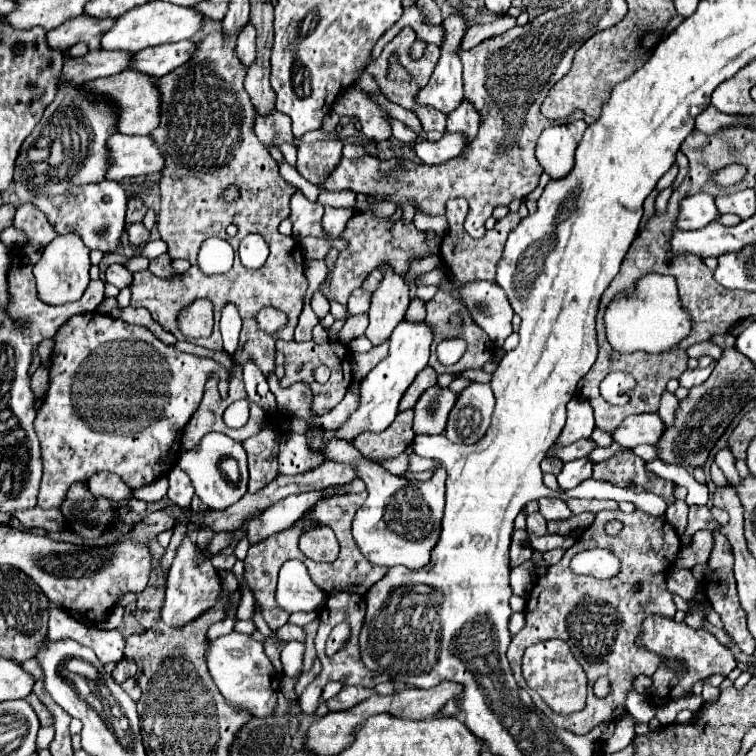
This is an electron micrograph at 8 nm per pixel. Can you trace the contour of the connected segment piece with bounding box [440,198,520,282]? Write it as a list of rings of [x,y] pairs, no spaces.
[[[452,198],[450,202],[446,202],[446,220],[448,220],[448,234],[442,240],[440,246],[440,258],[446,266],[450,266],[450,270],[456,274],[458,282],[470,282],[470,280],[490,280],[494,282],[494,274],[496,274],[496,264],[502,258],[504,252],[504,242],[508,238],[508,232],[520,222],[518,214],[508,212],[504,218],[500,218],[496,222],[496,226],[492,230],[488,230],[480,240],[470,238],[470,234],[466,234],[464,230],[464,218],[468,214],[468,202],[464,198]]]

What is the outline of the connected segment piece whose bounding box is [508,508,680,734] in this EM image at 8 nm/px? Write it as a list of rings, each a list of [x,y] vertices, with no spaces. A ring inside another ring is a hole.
[[[604,510],[596,514],[596,520],[586,528],[578,544],[574,544],[562,560],[548,568],[546,576],[538,578],[536,586],[528,594],[528,604],[524,610],[526,624],[512,638],[508,648],[508,660],[514,672],[514,678],[520,688],[526,688],[520,674],[520,658],[524,650],[536,642],[560,638],[566,640],[574,658],[588,674],[588,700],[582,712],[570,716],[552,714],[552,722],[574,734],[590,732],[598,722],[618,720],[626,712],[626,696],[634,688],[632,682],[636,676],[652,676],[662,664],[662,658],[642,646],[636,646],[636,638],[642,630],[644,618],[650,614],[662,614],[664,618],[674,618],[676,606],[672,594],[666,590],[666,570],[674,568],[676,556],[680,552],[680,538],[670,526],[666,516],[650,516],[642,510],[626,514],[622,510]],[[612,520],[622,522],[618,536],[608,536],[604,526]],[[590,548],[608,548],[622,562],[622,572],[612,580],[598,580],[592,576],[578,576],[570,570],[570,560],[574,554]],[[608,676],[612,682],[612,692],[606,698],[596,698],[592,692],[594,680]]]

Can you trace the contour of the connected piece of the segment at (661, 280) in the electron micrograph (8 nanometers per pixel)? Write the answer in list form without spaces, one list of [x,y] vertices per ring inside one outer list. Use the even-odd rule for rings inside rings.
[[[648,274],[644,276],[634,292],[630,296],[618,296],[610,302],[606,308],[606,334],[608,342],[614,350],[620,350],[624,354],[628,352],[666,352],[674,348],[680,340],[684,340],[690,332],[690,314],[682,310],[676,282],[672,276],[660,276],[660,274]]]

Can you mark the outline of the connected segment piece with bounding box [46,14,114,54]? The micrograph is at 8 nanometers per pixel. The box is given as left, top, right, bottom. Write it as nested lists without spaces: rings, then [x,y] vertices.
[[[82,14],[46,32],[46,44],[52,50],[58,50],[60,54],[66,54],[66,50],[70,50],[70,46],[78,42],[86,42],[90,50],[98,50],[100,38],[106,30],[110,30],[110,24],[114,24],[114,20],[98,20],[98,18],[90,18]]]

